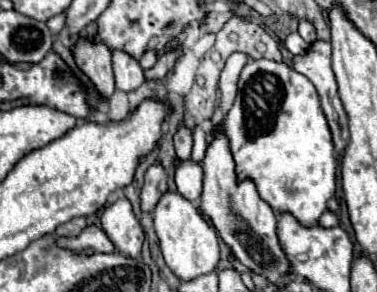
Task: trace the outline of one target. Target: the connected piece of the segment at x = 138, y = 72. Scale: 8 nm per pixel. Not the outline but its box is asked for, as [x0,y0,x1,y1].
[111,51,145,93]

